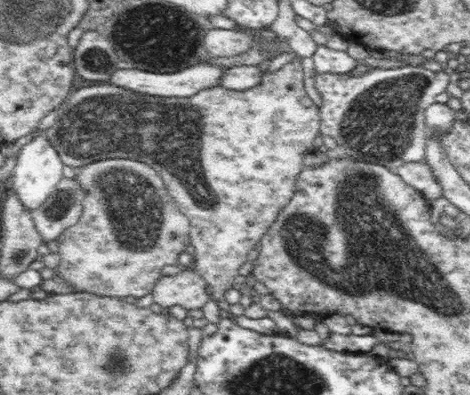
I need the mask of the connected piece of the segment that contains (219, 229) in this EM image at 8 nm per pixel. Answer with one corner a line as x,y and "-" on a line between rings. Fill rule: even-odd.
297,57
293,62
288,62
281,67
275,75
264,75
262,81
251,89
229,89
227,87
211,86
210,88
201,90
191,97
159,97
145,96
143,93
130,91
130,89
117,88
108,82
97,83
97,87
83,86
76,89
69,95
69,98
57,107
57,118
47,134
52,147
57,150
57,154
65,165
77,170
82,163
89,163
91,160
101,160
107,158
129,158
138,162
152,166
157,174
161,176
165,187
169,191
169,195
173,197
176,207
187,217
190,224
190,243
195,247
193,254
193,266
197,270
197,274
207,282
211,287
212,298
216,303
224,301
224,294
231,288
235,287
235,278
240,275
239,269
247,262
249,251
260,243
260,239
264,233
273,225
277,219
278,213
292,199
296,189
296,181
301,170
306,167
304,157
315,151
313,142
320,134
320,112
311,113
315,109
315,104
305,107
305,105
285,105
285,103
297,103
301,101
301,93
305,93
303,89
295,89
301,87
303,81
303,68
301,57

